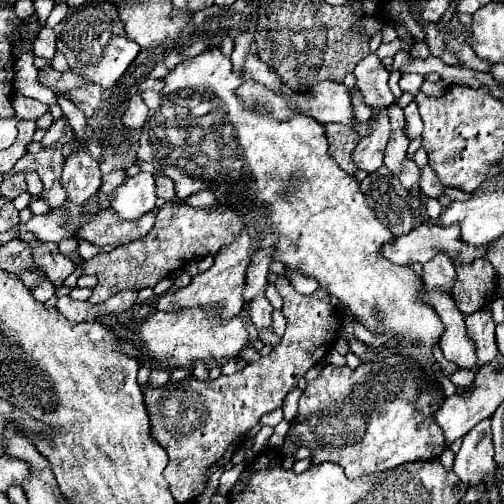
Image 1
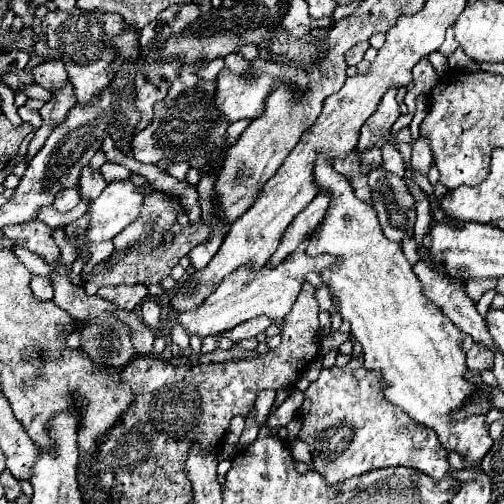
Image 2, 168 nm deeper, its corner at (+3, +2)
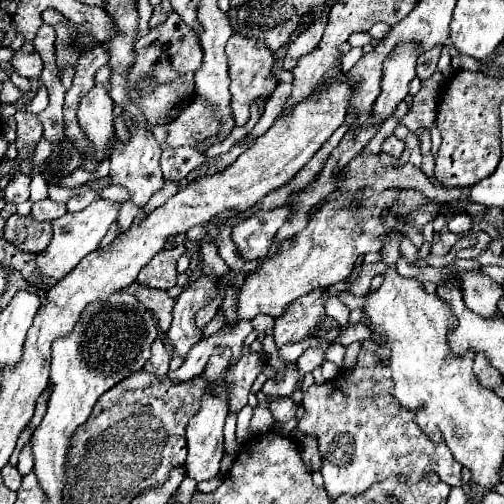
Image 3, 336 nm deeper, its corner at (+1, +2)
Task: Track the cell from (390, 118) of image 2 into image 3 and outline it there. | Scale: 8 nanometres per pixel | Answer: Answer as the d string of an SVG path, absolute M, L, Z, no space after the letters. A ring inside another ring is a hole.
M405 42L387 56L387 62L383 62L381 94L373 106L375 124L393 116L397 104L409 94L409 84L415 78L417 58L419 58L419 50L415 50L415 44Z

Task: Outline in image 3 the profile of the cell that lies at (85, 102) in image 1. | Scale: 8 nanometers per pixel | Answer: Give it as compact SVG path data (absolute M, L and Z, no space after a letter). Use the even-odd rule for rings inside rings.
M25 42L11 58L11 66L15 68L15 72L23 78L33 78L39 76L43 70L43 60L37 54L32 42Z

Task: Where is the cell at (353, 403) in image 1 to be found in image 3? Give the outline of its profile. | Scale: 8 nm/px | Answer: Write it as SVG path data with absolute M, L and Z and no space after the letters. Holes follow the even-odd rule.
M361 350L357 366L341 372L335 380L313 384L303 390L305 416L299 420L303 434L313 434L319 440L323 458L321 474L329 498L343 494L359 496L371 484L385 478L409 478L417 482L429 472L435 472L445 484L461 486L461 464L451 456L441 442L435 444L415 424L415 412L403 410L391 394L391 372L381 366L373 352Z

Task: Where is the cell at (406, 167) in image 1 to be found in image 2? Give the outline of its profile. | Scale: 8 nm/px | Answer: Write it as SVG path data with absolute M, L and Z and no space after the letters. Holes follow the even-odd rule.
M383 144L381 152L383 152L383 168L393 172L393 174L397 174L399 178L403 178L403 174L405 174L403 156L391 144Z

